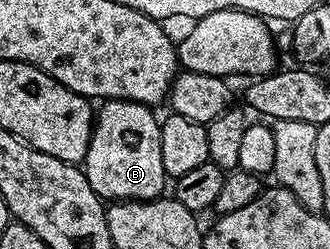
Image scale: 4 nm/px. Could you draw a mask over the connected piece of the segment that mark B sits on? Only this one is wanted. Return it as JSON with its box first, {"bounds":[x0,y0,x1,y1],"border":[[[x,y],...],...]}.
{"bounds":[82,100,166,201],"border":[[[105,100],[94,117],[92,138],[82,162],[90,187],[102,199],[155,201],[166,182],[162,167],[161,122],[149,106],[133,101]]]}

